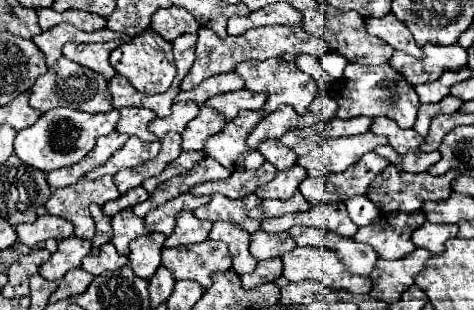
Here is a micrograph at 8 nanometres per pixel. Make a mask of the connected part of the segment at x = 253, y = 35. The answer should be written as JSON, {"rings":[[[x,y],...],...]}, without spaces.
{"rings":[[[283,25],[283,27],[259,27],[259,29],[251,29],[243,35],[227,35],[225,39],[221,39],[215,31],[201,27],[197,31],[197,47],[195,47],[195,63],[191,67],[191,71],[185,75],[185,79],[181,81],[181,91],[191,91],[195,89],[201,81],[213,77],[213,75],[221,75],[221,73],[229,73],[233,71],[239,63],[249,61],[249,59],[283,59],[283,61],[293,61],[295,55],[299,53],[309,53],[315,57],[323,57],[327,53],[327,43],[323,39],[317,39],[315,35],[305,33],[305,29],[301,25]]]}

